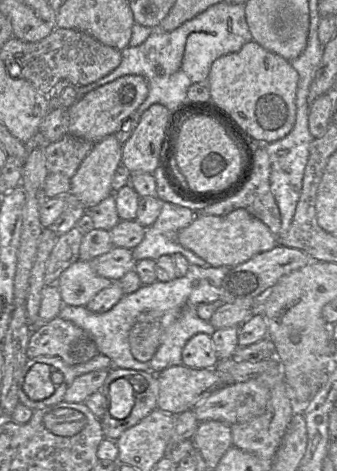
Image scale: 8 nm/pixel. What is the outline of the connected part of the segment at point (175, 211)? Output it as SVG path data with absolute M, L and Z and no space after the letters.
M163 202L159 217L146 228L142 242L132 249L135 261L142 259L156 261L164 255L182 254L190 264L209 267L206 261L176 241L177 232L189 226L195 216L196 213L189 208Z

